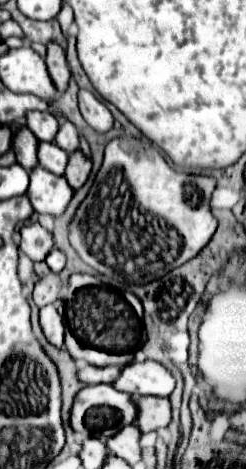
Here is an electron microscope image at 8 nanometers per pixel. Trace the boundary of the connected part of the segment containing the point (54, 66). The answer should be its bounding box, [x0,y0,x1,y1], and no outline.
[45,44,71,94]

